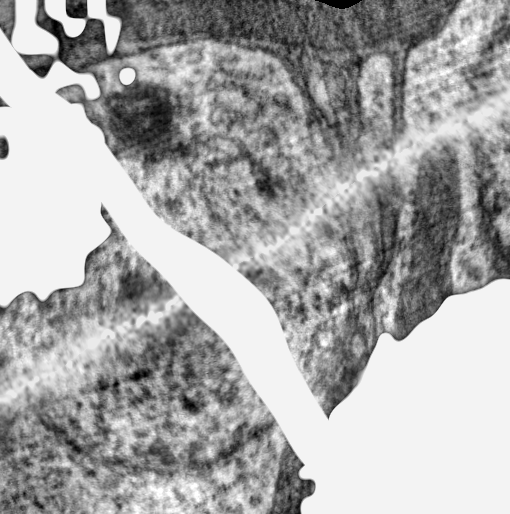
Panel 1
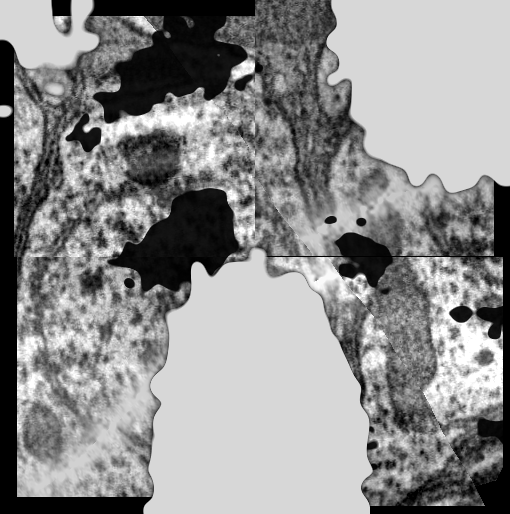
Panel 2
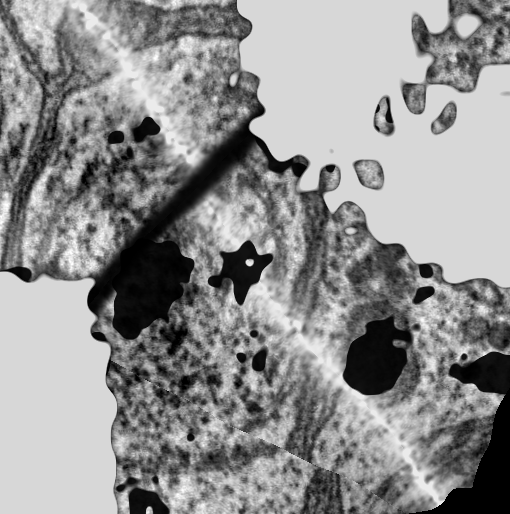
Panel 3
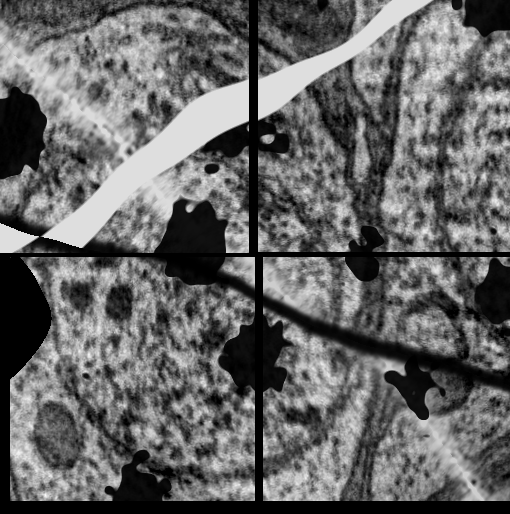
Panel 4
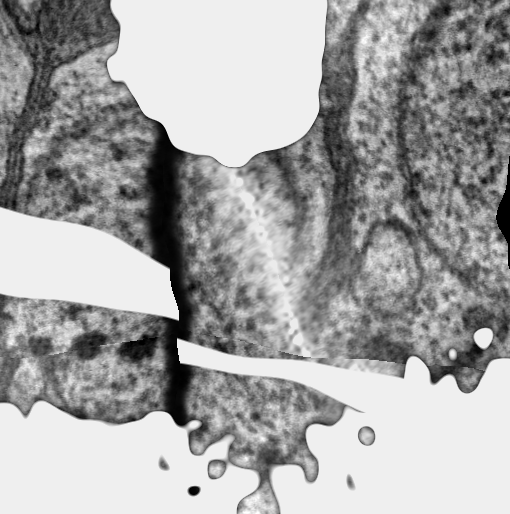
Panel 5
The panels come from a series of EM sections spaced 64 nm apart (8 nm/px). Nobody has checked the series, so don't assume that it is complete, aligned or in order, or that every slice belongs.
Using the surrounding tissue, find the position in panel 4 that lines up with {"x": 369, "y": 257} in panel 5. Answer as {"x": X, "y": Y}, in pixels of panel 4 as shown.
{"x": 414, "y": 322}

